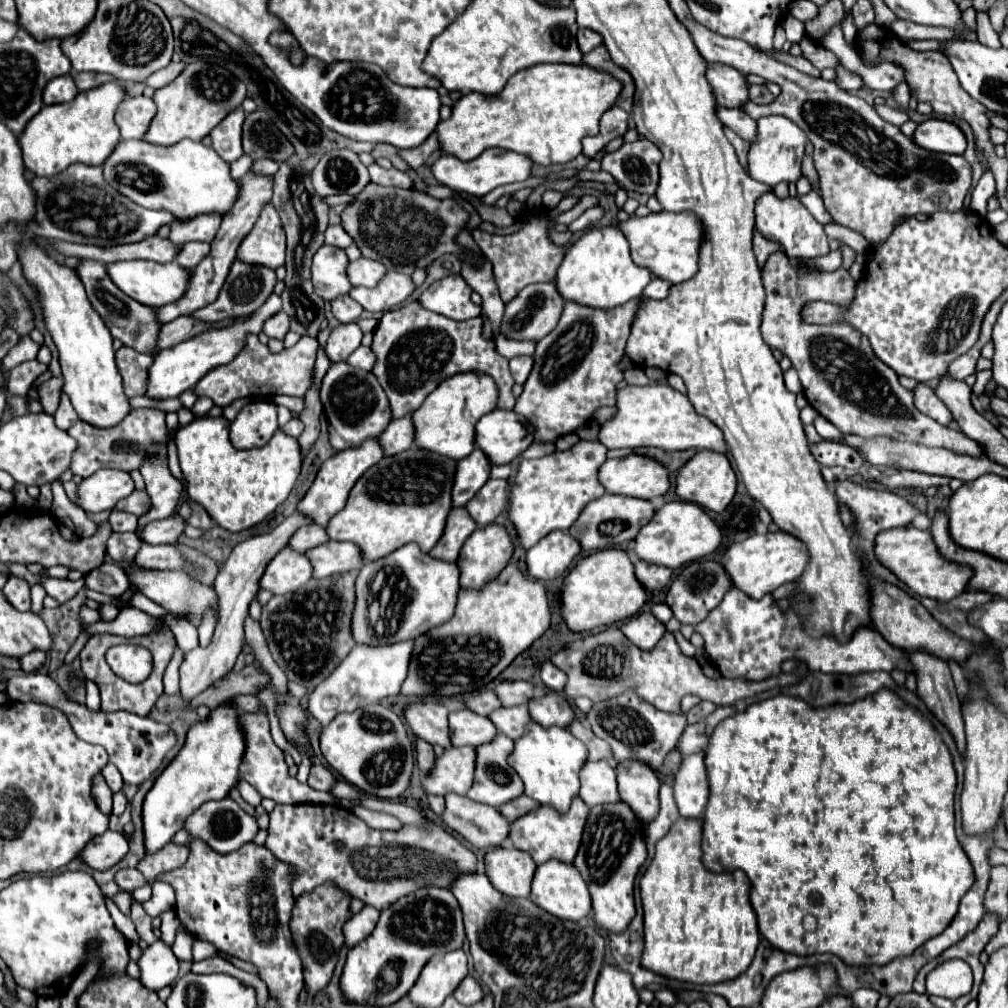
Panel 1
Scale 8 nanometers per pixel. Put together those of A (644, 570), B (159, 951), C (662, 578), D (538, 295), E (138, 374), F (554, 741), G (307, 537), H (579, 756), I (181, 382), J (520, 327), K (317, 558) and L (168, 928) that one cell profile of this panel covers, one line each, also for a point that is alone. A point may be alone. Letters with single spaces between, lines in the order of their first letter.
A C
B
D J
E
F H
G
I
K
L

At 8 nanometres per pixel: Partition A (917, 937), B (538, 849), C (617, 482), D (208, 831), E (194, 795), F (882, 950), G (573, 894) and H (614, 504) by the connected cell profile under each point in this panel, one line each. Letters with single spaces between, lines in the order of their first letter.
A F
B
C
D
E
G
H

